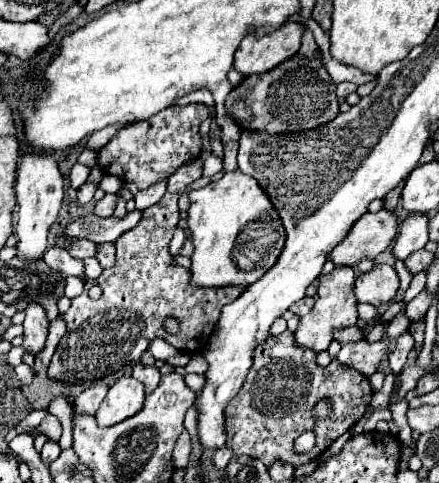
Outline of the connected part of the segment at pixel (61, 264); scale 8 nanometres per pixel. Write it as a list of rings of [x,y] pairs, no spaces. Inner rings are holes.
[[[52,247],[44,255],[44,262],[64,274],[64,276],[80,276],[82,274],[82,260],[74,260],[66,249],[61,249],[57,247]]]

